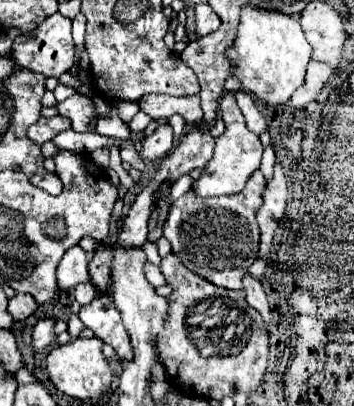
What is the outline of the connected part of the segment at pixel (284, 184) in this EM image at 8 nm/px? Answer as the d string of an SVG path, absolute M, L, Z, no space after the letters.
M276 161L274 177L266 183L262 197L264 197L264 203L256 213L256 219L258 219L258 225L260 225L260 249L258 249L258 257L254 259L254 263L248 269L248 273L256 279L260 279L262 273L264 273L274 231L276 231L280 219L284 217L284 211L286 211L288 181L286 181L286 175L284 175L280 161Z

